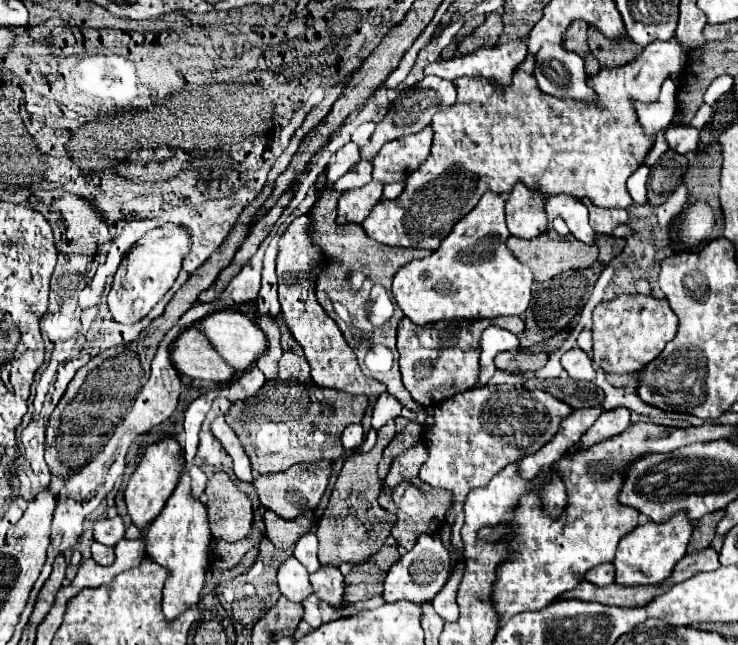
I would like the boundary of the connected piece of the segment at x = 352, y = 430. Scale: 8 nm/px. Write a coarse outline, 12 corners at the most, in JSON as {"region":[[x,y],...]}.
{"region":[[360,424],[342,432],[346,450],[356,450],[364,440]]}

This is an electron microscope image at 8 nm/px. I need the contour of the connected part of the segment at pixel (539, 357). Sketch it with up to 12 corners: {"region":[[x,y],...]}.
{"region":[[500,352],[494,362],[504,372],[536,372],[546,352]]}

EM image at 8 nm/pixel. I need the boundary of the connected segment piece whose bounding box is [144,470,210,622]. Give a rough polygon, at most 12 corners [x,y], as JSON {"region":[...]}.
{"region":[[182,470],[150,524],[146,556],[168,570],[168,622],[204,586],[210,526]]}

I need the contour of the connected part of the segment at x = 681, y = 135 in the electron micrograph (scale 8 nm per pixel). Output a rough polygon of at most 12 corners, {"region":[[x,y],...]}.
{"region":[[692,126],[666,130],[670,148],[692,154],[698,148],[700,132]]}

